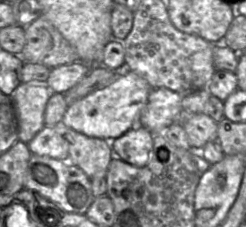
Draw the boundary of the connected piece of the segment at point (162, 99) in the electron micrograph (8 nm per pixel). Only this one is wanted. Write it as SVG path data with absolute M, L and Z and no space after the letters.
M168 88L152 89L139 125L158 134L174 122L181 121L184 117L182 98L182 94Z

